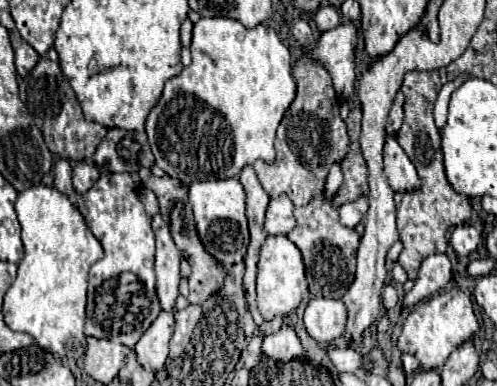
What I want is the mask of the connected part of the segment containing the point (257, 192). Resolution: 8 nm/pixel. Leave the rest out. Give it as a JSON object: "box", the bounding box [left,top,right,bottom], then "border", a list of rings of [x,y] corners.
{"box":[238,165,270,325],"border":[[[248,165],[242,169],[242,173],[238,175],[240,183],[244,185],[246,191],[246,215],[248,215],[248,225],[250,225],[250,245],[248,245],[248,253],[246,253],[246,273],[244,273],[244,289],[246,289],[246,301],[250,307],[250,313],[256,321],[256,325],[262,325],[262,315],[256,309],[256,271],[258,271],[258,253],[260,247],[266,239],[264,233],[264,213],[268,207],[270,197],[266,195],[266,191],[262,189],[262,185],[258,183],[256,171]]]}

